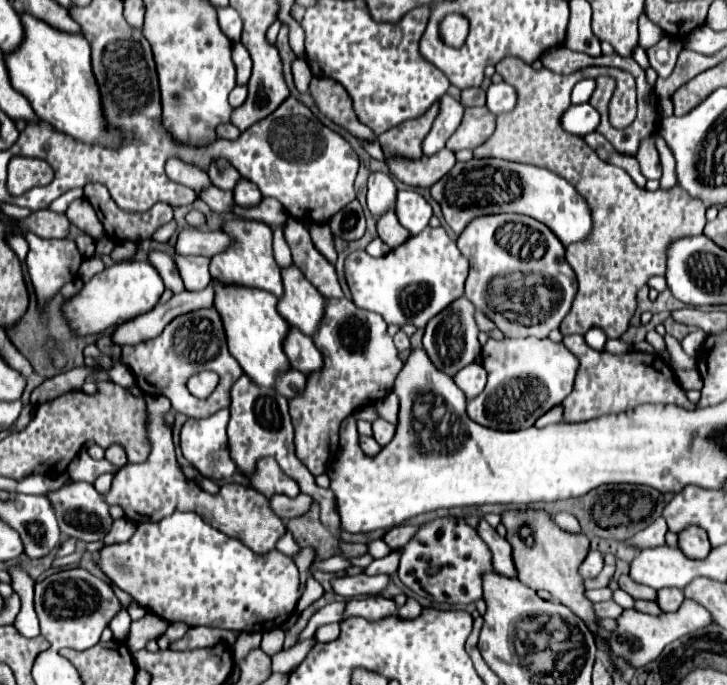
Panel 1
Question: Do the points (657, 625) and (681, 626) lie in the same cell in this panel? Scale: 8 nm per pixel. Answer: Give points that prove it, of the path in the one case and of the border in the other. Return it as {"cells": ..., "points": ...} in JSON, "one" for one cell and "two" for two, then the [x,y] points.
{"cells":"one","points":[[669,626]]}

